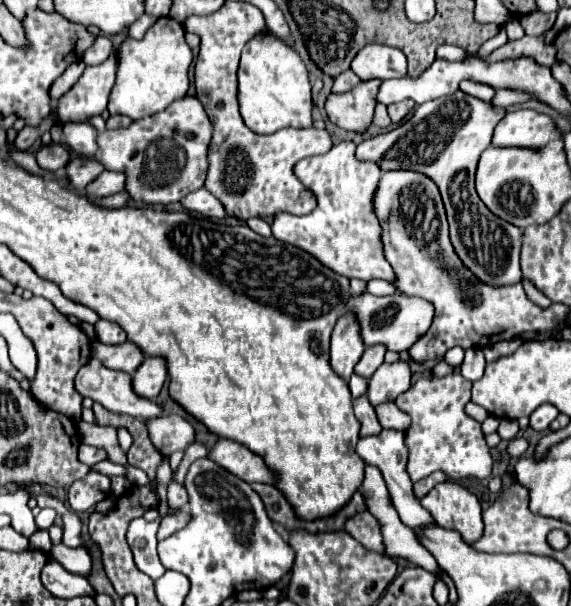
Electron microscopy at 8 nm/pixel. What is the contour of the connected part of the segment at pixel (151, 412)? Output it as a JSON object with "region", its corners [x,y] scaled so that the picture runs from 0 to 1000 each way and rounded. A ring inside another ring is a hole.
{"region":[[[161,591],[147,607],[140,607],[140,614],[133,617],[133,644],[147,653],[147,657],[161,657],[165,663],[179,667],[182,673],[189,673],[193,680],[210,680],[210,683],[224,683],[224,686],[238,686],[238,690],[249,690],[249,693],[259,693],[259,690],[273,690],[284,683],[284,673],[256,657],[245,657],[235,650],[231,644],[231,627],[228,627],[228,617],[221,614],[203,614],[203,611],[193,611],[186,604],[175,601],[175,594]]]}

